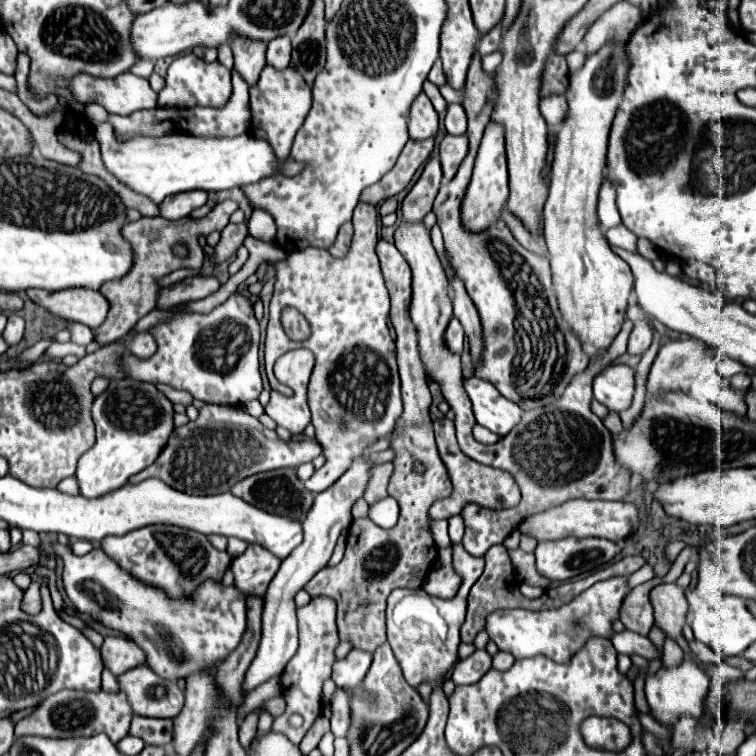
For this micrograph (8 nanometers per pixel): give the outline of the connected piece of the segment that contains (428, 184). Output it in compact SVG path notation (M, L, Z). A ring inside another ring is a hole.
M432 157L424 165L420 179L414 183L414 187L402 201L402 217L406 221L422 221L424 219L424 215L432 209L432 201L438 193L440 181L442 181L440 161L438 161L438 157Z

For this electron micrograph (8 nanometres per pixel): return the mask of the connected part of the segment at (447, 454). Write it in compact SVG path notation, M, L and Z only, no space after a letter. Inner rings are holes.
M442 417L434 421L434 433L436 433L436 447L440 453L442 463L448 469L450 481L452 481L452 493L446 499L438 499L432 503L428 517L432 519L450 519L454 515L460 513L460 509L468 503L468 501L476 501L478 505L484 505L488 509L506 509L506 507L514 507L520 501L520 489L514 481L514 477L508 471L502 469L488 467L488 465L480 465L476 461L472 461L470 457L466 457L456 443L456 435L454 435L454 421Z

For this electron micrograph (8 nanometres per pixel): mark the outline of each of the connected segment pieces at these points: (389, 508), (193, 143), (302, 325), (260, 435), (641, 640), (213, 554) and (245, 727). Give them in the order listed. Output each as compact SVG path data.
M386 497L386 499L370 505L370 519L384 529L394 527L398 521L398 503L392 497Z
M102 123L98 125L98 143L106 169L134 191L150 197L154 203L162 203L168 195L192 189L222 191L244 187L276 173L294 177L304 169L304 163L292 157L280 161L266 139L258 139L250 133L238 137L192 137L174 133L160 139L134 137L128 143L118 143L112 135L110 123Z
M284 309L284 327L286 327L286 333L292 337L292 339L304 339L308 337L308 323L304 321L304 317L300 317L300 313L296 313L294 309Z
M204 405L196 421L176 427L158 455L158 459L144 471L130 477L130 483L156 477L176 491L188 495L216 495L226 493L230 487L252 475L282 467L298 467L312 461L322 453L316 441L282 441L276 431L266 429L258 419L250 417L242 407Z
M622 631L622 633L616 633L612 637L612 645L618 653L626 653L626 655L640 655L644 659L660 659L662 657L662 651L648 639L648 637L642 637L638 633L632 633L632 631Z
M148 525L122 537L106 537L100 547L132 577L150 587L162 589L170 599L192 595L204 581L222 581L232 561L230 555L218 551L206 535L174 525Z
M257 708L251 713L249 713L246 716L244 722L239 726L238 730L239 742L246 750L249 749L249 746L256 735L259 716L260 713Z

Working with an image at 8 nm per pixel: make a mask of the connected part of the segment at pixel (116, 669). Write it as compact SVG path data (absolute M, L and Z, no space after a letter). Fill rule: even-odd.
M106 637L100 651L104 657L104 665L116 677L146 663L146 653L132 639L126 637Z

